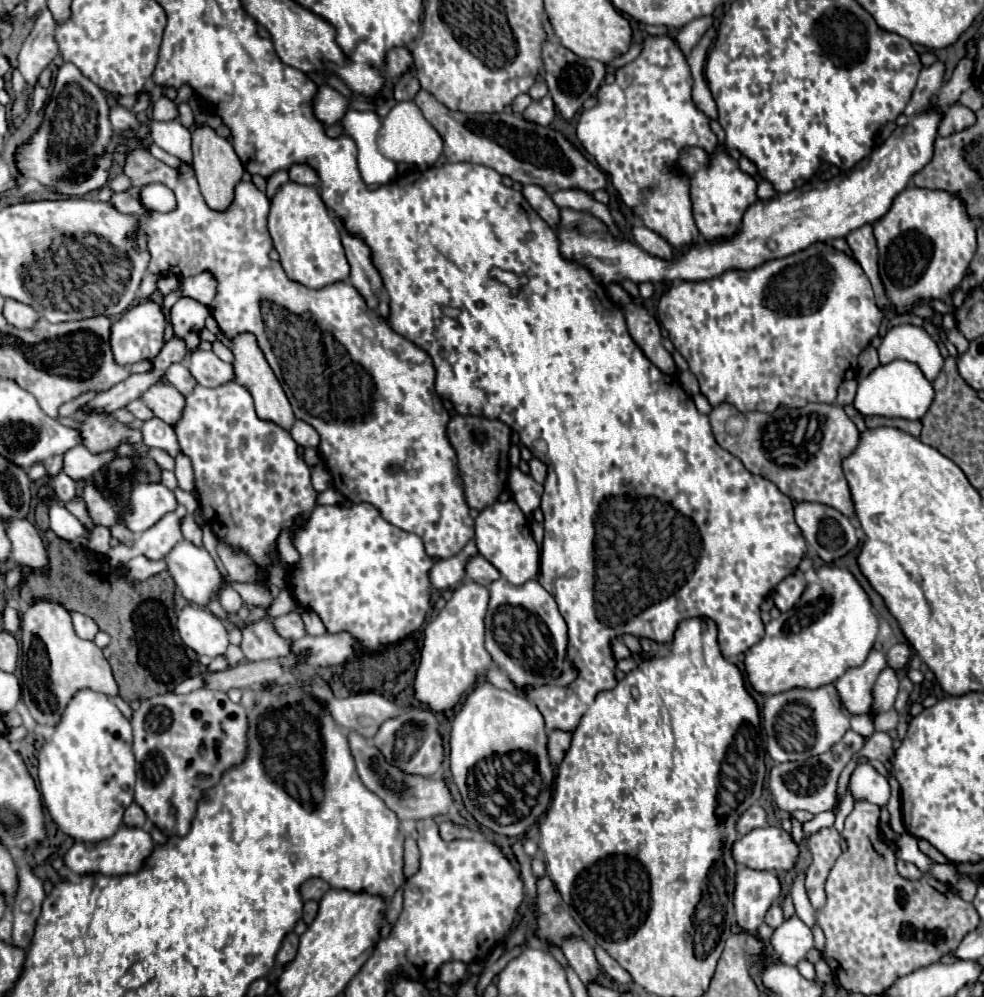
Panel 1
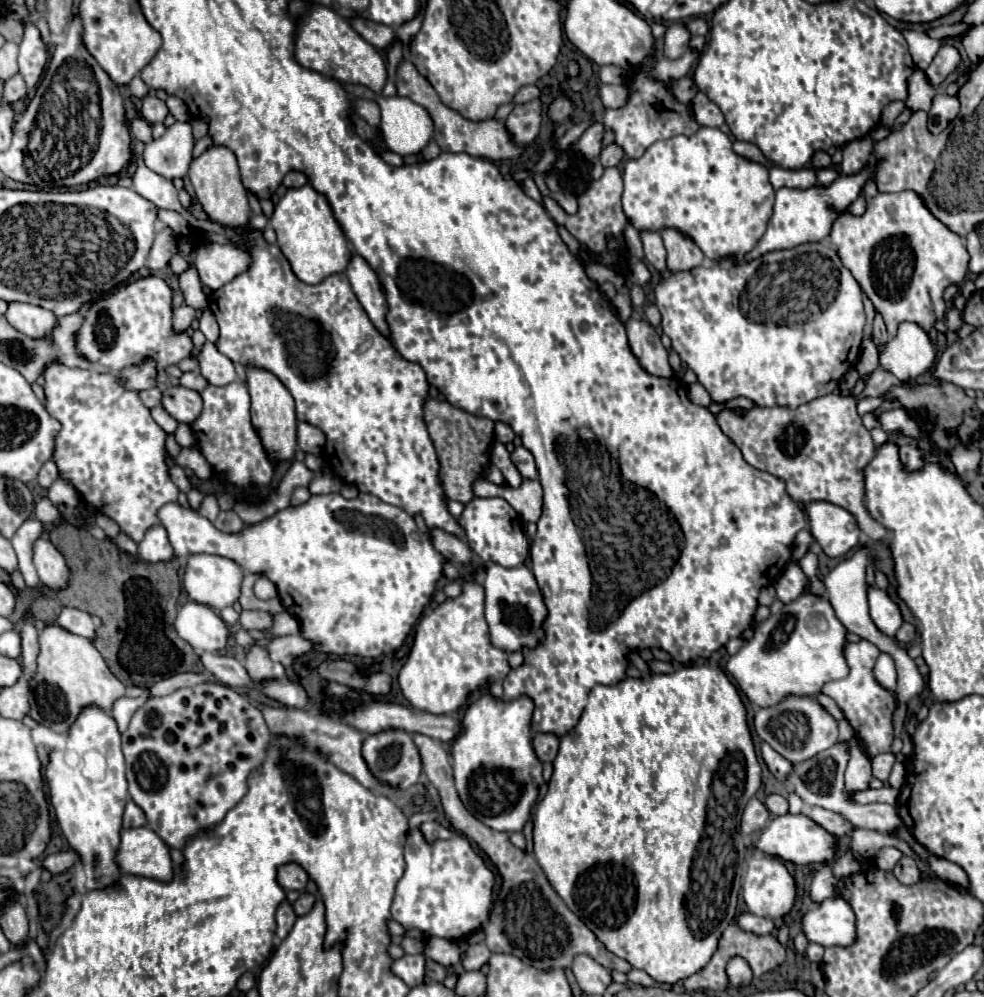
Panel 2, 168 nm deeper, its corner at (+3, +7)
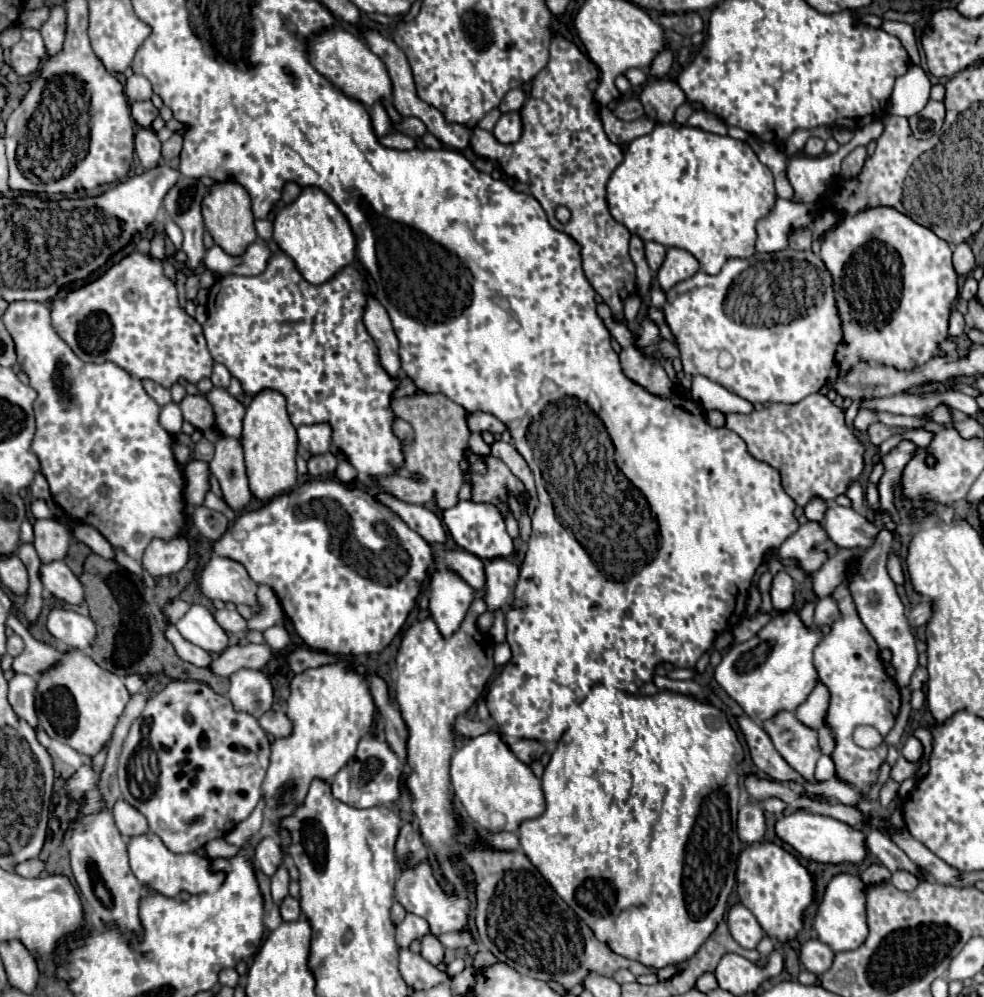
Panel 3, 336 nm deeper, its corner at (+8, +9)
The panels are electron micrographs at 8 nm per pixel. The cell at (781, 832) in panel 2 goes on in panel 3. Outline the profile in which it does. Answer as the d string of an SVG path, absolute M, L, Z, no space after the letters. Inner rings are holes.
M796 811L792 815L786 815L776 821L776 835L808 861L860 863L866 857L862 833L842 821L834 821L832 817L824 817L824 815L814 815L814 813L806 813L806 811Z

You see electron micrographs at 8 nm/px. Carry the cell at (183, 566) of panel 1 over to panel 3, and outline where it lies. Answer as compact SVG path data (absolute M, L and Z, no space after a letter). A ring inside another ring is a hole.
M212 555L202 567L198 579L198 589L210 601L220 599L224 603L232 601L234 605L244 603L256 611L256 583L250 579L246 569L238 561Z

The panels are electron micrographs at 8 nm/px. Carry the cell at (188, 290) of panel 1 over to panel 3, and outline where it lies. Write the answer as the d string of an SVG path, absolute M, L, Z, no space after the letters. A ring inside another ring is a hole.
M262 241L248 245L242 255L228 255L222 247L214 245L206 251L204 265L208 271L212 271L220 277L224 277L224 275L258 275L266 269L268 257L270 257L270 249Z

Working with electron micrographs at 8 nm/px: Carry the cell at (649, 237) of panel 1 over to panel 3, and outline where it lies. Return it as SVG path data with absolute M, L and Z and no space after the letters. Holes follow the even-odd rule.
M646 241L646 261L648 261L648 267L652 269L652 273L656 273L664 261L664 255L666 255L666 247L656 243L656 241Z

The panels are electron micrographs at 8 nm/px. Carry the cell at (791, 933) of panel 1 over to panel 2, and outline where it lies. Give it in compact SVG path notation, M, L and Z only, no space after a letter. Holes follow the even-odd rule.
M841 895L829 897L821 901L817 909L805 913L803 931L811 943L819 943L823 947L849 947L851 943L855 943L855 913L851 911L847 899L843 899Z

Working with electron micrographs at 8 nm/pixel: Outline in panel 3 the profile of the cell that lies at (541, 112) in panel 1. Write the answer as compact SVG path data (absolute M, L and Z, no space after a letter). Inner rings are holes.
M518 111L504 113L494 127L494 137L500 143L516 143L522 137L522 117Z

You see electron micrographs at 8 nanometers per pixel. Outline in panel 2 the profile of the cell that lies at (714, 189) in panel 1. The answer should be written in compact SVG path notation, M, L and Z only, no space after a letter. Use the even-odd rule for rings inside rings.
M701 127L691 137L677 135L665 141L655 141L639 159L625 161L623 181L623 211L637 231L663 231L667 227L677 229L687 235L707 259L719 259L719 255L739 255L741 261L743 255L747 255L747 251L751 251L761 239L767 219L771 217L771 203L775 199L767 167L737 155L731 147L731 139L723 131L709 127Z

